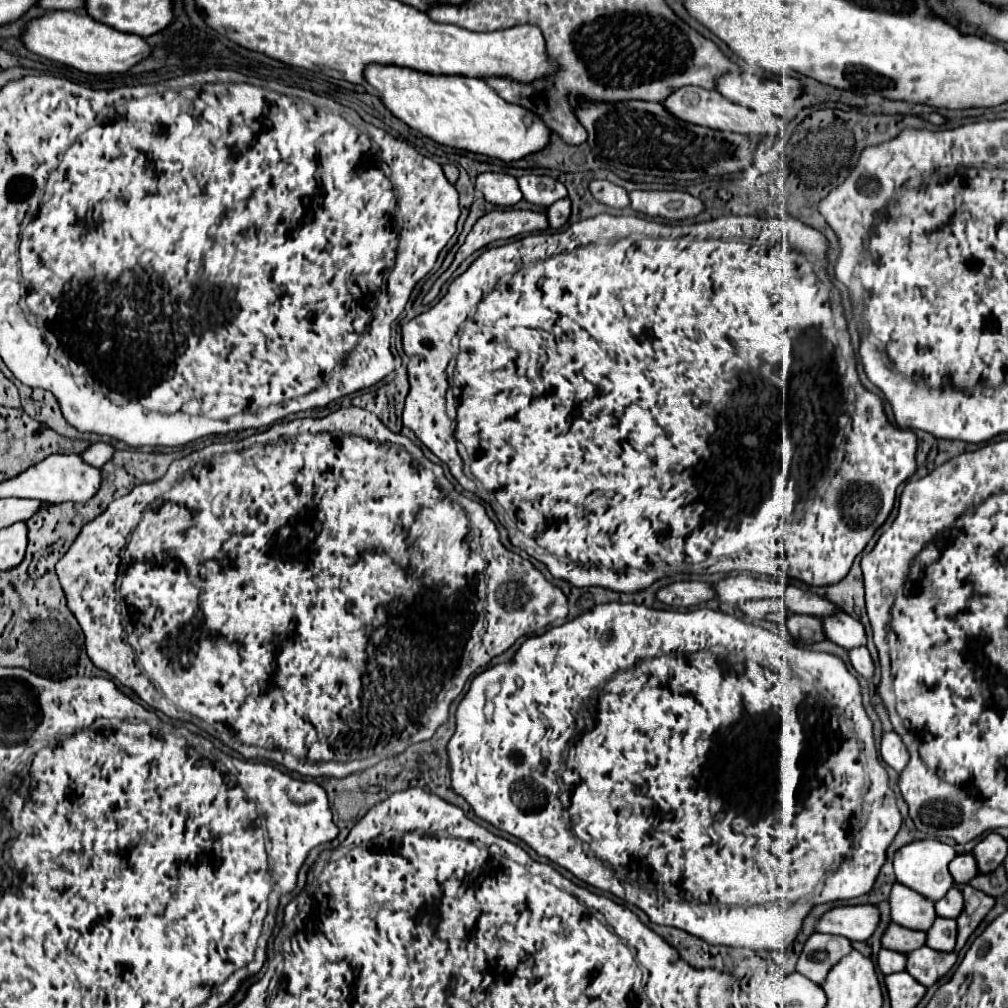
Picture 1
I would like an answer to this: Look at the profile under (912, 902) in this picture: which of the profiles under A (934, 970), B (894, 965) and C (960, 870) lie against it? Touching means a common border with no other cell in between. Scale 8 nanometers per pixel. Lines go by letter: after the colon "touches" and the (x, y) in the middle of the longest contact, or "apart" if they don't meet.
A: apart
B: apart
C: apart

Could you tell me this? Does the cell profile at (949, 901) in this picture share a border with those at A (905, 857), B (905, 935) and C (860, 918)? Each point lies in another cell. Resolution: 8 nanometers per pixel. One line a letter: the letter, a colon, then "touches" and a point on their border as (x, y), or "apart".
A: touches (945, 893)
B: apart
C: apart

